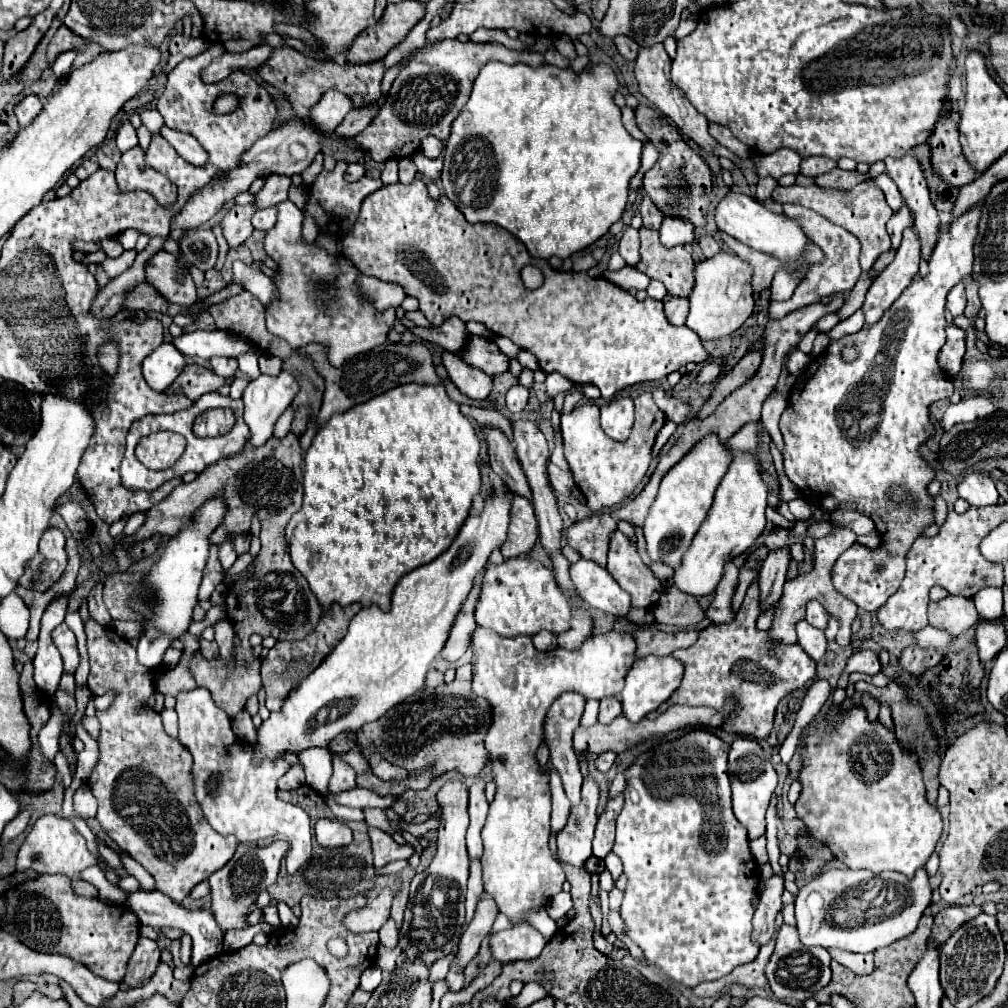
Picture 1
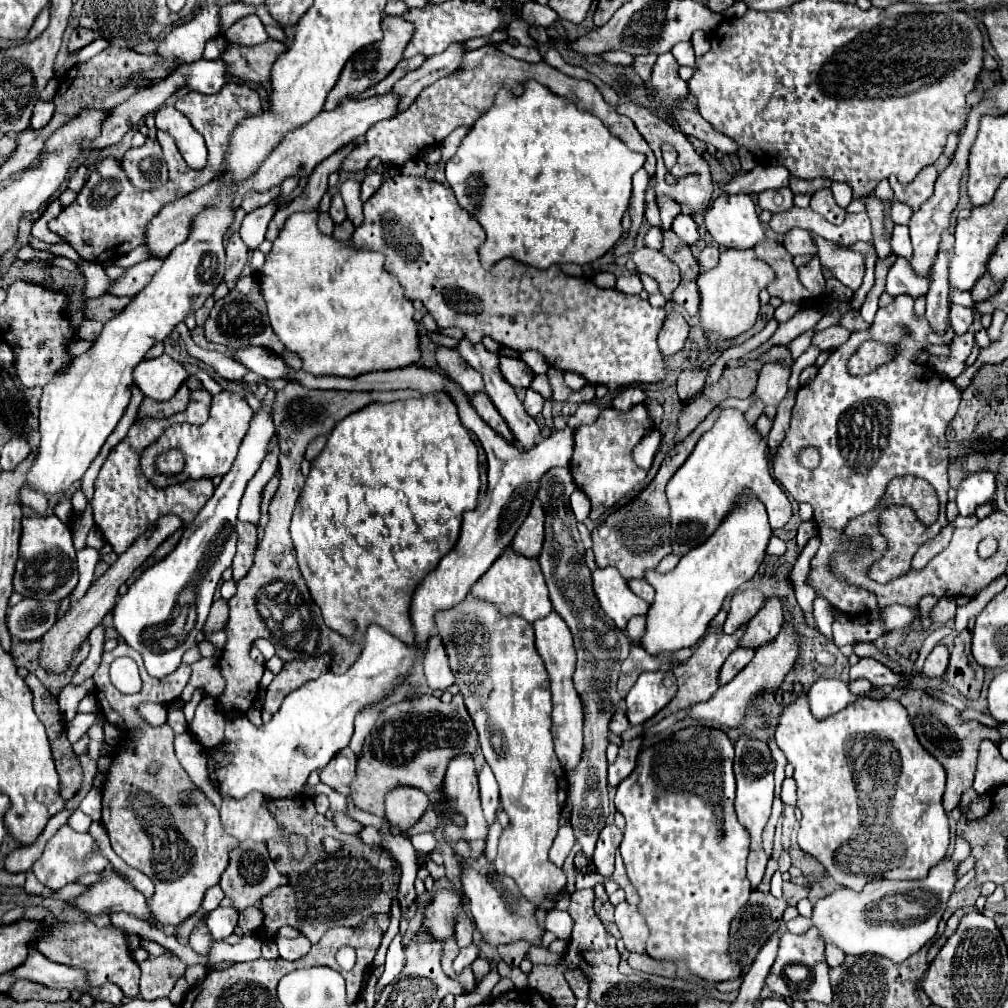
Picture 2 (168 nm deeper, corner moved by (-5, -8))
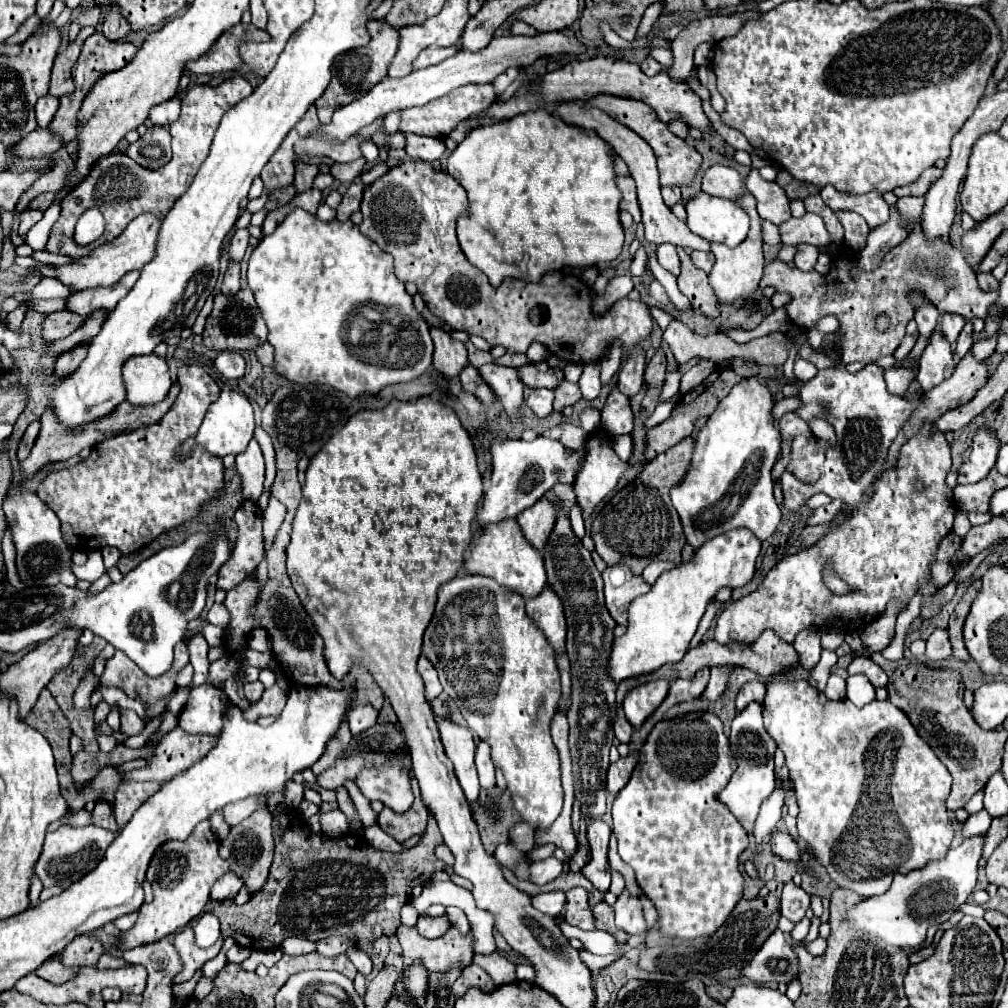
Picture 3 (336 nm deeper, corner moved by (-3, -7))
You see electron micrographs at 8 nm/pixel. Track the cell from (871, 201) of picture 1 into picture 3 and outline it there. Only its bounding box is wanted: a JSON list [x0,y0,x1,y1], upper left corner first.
[779,213,831,247]

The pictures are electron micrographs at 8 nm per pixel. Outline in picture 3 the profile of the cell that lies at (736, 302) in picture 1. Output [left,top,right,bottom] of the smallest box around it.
[709,191,765,301]

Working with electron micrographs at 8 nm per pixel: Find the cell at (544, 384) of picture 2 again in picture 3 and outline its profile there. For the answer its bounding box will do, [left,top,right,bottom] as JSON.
[559,423,588,450]

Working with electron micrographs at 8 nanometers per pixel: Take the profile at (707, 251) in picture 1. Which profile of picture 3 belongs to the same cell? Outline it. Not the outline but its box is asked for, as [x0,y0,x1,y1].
[691,251,715,271]

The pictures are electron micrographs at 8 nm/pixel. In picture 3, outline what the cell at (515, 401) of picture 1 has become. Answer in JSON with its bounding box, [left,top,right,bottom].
[527,389,555,417]

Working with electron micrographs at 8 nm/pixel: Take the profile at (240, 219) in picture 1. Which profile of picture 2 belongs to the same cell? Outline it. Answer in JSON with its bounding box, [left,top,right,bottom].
[225,232,249,290]

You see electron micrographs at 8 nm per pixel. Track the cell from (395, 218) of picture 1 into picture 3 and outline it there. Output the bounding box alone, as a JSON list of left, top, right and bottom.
[361,159,653,363]

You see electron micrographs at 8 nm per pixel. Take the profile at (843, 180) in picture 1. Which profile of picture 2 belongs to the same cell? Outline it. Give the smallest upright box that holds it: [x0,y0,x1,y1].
[811,188,845,224]

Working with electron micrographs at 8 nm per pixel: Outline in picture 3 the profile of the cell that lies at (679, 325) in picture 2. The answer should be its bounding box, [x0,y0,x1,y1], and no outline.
[645,349,667,387]

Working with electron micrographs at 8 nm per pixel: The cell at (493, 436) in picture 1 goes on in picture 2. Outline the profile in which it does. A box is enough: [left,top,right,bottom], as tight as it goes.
[471,392,515,442]

